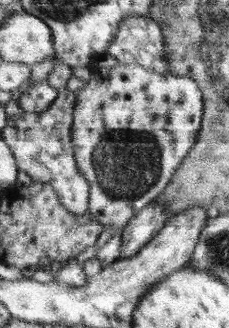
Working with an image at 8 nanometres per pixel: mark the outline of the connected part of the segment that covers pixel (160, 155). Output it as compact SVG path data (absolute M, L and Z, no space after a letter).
M117 63L112 67L96 67L91 73L90 80L85 84L82 89L77 89L77 106L76 113L74 114L73 136L74 144L76 147L76 158L80 172L91 183L90 191L90 208L89 213L103 223L105 227L112 227L116 234L121 236L121 230L129 224L133 217L137 216L141 210L144 210L148 205L165 192L168 184L172 181L183 165L184 161L188 158L191 150L196 146L198 135L202 130L202 121L204 120L205 99L203 91L199 83L193 78L177 76L170 74L159 74L155 70L148 67L141 66L141 64L123 64Z

